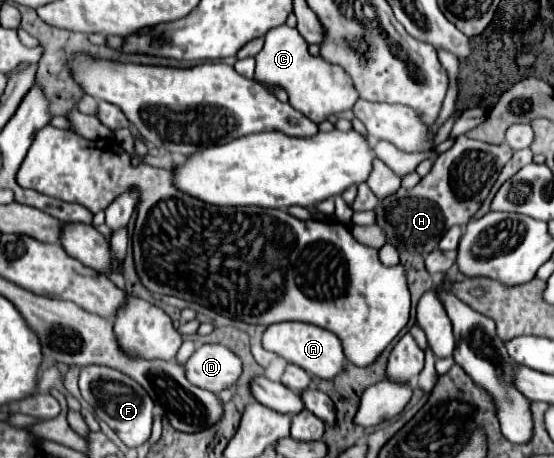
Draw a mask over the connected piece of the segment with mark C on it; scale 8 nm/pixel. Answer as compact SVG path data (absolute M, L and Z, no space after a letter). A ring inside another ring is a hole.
M286 24L280 28L272 28L264 36L264 40L266 42L264 42L262 52L256 54L254 80L282 86L290 96L290 104L298 112L306 114L306 118L320 124L320 122L328 120L332 114L350 110L356 104L358 94L356 94L356 88L352 86L352 78L346 74L346 70L342 70L336 64L326 62L320 56L318 58L310 56L308 44L296 28L290 28Z

